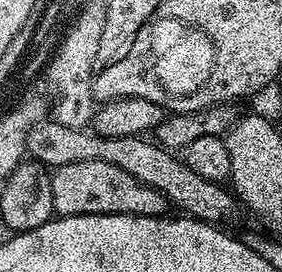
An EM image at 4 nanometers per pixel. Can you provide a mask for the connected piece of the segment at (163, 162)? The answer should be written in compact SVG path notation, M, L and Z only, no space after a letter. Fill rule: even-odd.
M52 119L34 123L29 128L25 140L25 152L32 160L48 167L50 170L67 167L67 163L87 163L88 161L102 161L111 163L127 175L131 175L141 185L165 196L166 202L173 205L174 210L195 218L196 221L208 221L210 225L220 226L221 221L229 221L239 210L239 201L224 184L203 179L203 175L195 175L191 167L185 164L180 156L170 150L161 148L156 140L147 140L144 136L136 137L103 137L88 128L76 129L63 127Z

